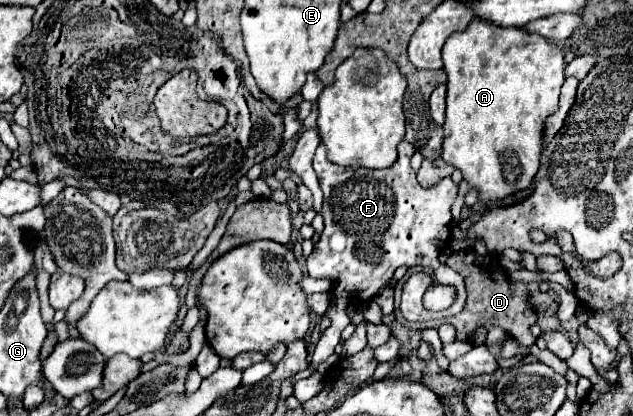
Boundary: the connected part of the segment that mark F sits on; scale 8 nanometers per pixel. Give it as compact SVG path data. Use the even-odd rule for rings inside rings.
M409 141L399 143L399 159L385 169L349 169L339 167L327 159L325 145L319 145L313 157L313 169L319 177L325 201L323 201L323 219L325 229L321 233L315 251L307 259L307 273L311 277L329 277L335 287L331 291L331 305L327 317L331 317L331 327L321 335L315 353L313 365L317 367L329 355L335 353L337 343L341 341L341 331L351 323L347 307L365 305L373 295L393 277L399 267L429 267L435 273L451 271L451 285L457 289L457 297L449 307L449 315L457 315L465 305L465 283L457 271L439 263L439 253L451 239L451 205L457 197L457 185L451 179L443 179L431 189L423 189L417 183L415 171L409 165L413 155L413 145Z

